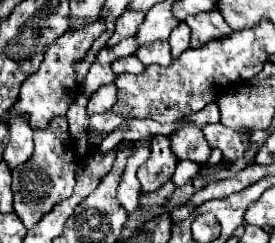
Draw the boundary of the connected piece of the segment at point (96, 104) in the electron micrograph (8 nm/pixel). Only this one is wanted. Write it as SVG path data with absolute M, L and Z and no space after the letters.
M114 83L102 85L102 87L100 87L96 93L92 93L92 97L90 97L88 115L106 113L106 111L112 109L114 103L116 103L116 85L114 85Z

